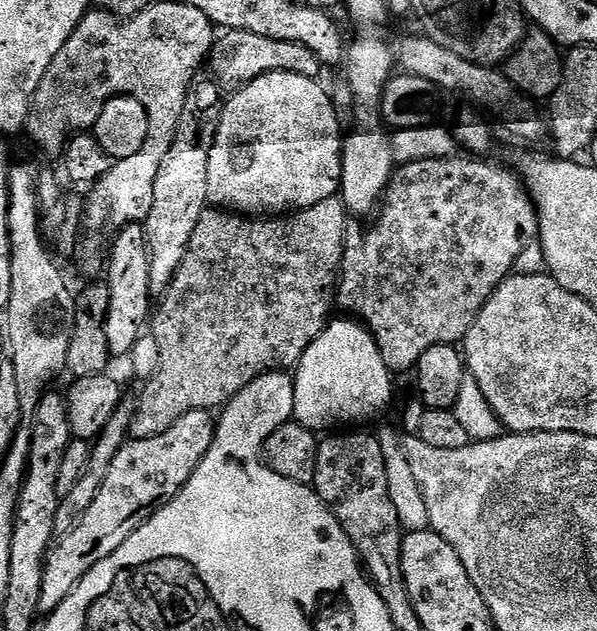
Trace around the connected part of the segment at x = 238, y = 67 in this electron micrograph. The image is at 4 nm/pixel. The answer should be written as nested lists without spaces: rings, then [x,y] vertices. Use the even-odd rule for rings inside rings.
[[[227,30],[217,35],[214,47],[210,49],[208,70],[223,91],[237,92],[252,80],[271,72],[283,70],[296,76],[317,79],[324,67],[312,48],[304,48],[304,44],[288,40],[268,40],[268,36],[256,36],[256,32],[247,30]]]

